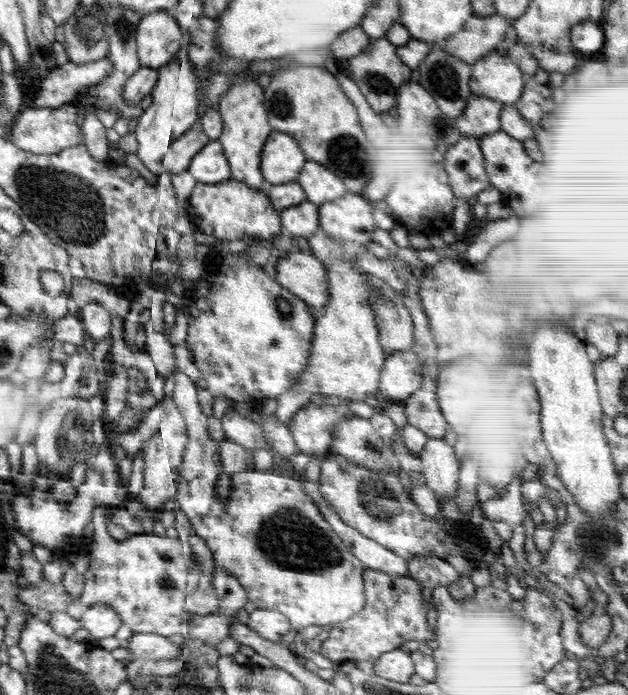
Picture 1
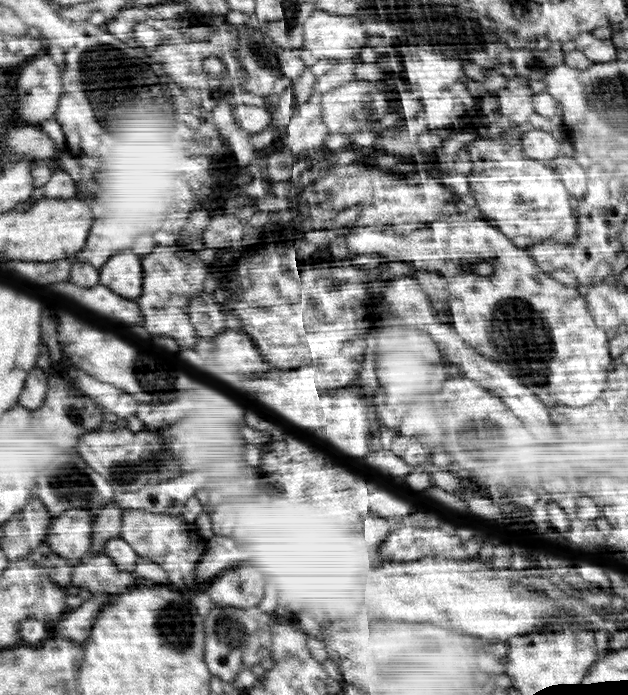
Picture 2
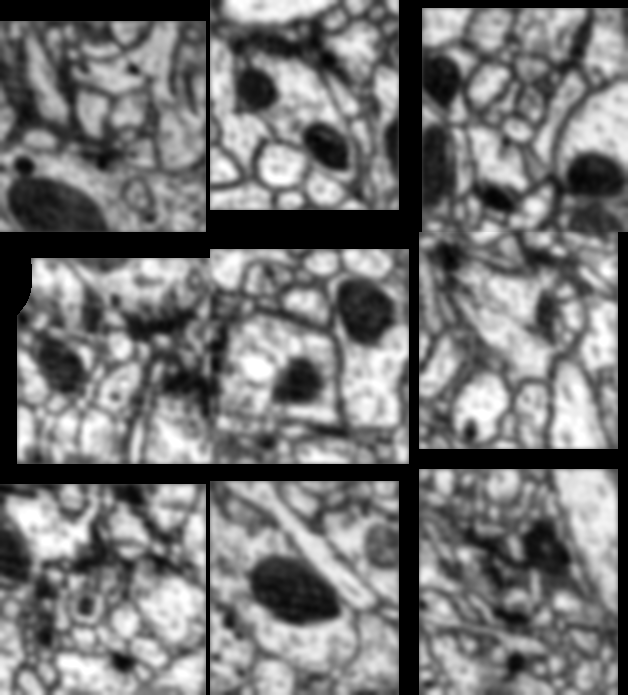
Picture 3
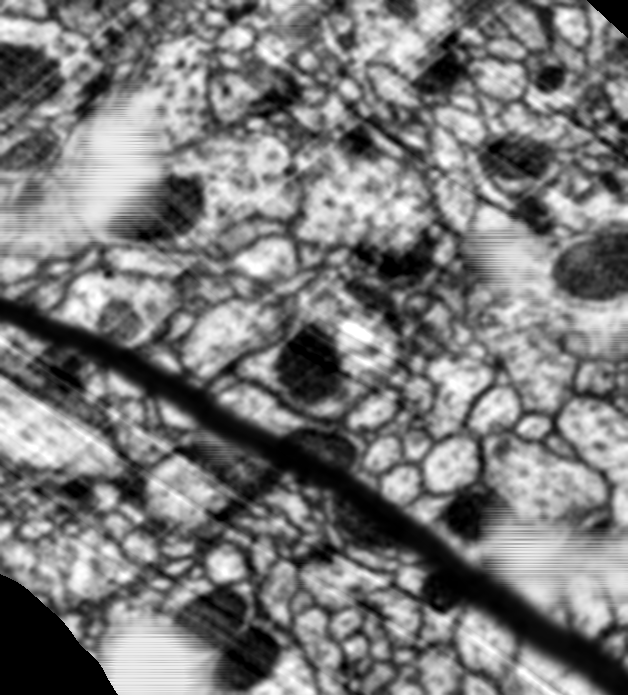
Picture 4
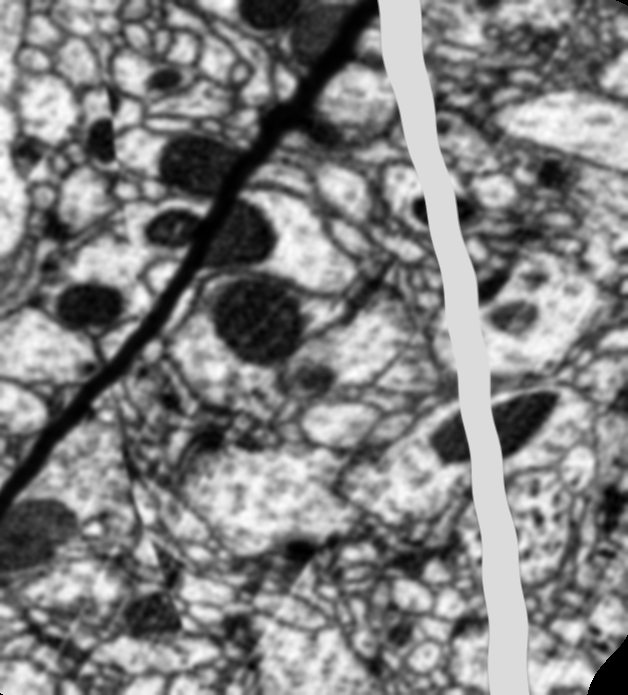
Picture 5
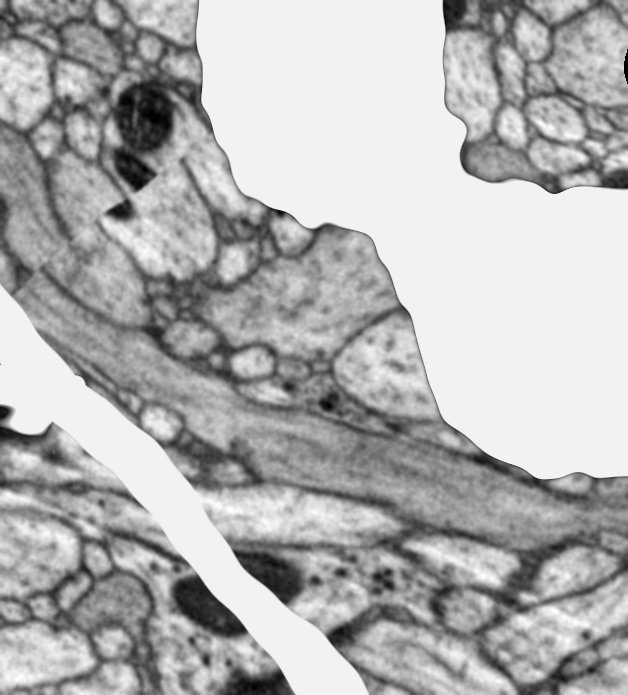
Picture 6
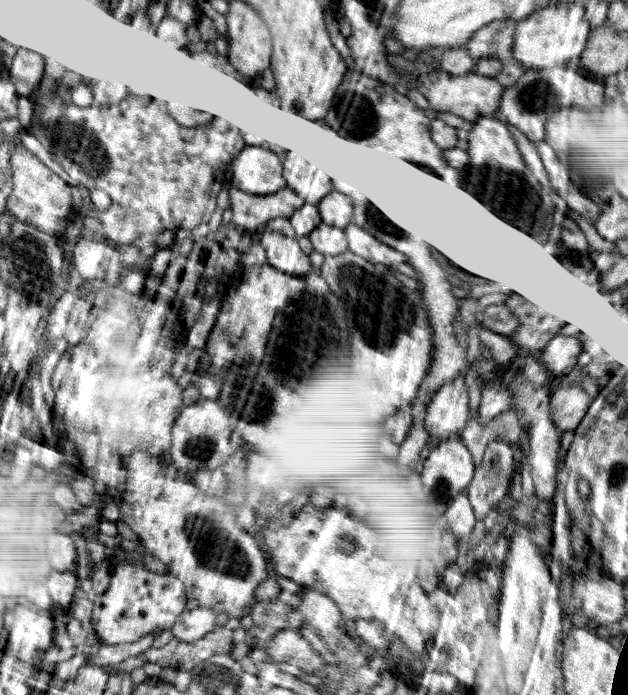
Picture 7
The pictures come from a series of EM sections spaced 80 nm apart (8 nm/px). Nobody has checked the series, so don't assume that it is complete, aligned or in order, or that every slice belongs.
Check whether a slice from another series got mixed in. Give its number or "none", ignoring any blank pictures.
6

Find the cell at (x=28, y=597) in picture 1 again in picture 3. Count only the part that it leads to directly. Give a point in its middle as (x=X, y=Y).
(x=89, y=608)

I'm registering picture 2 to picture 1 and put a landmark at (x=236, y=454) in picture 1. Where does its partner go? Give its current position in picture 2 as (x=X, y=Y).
(x=430, y=286)

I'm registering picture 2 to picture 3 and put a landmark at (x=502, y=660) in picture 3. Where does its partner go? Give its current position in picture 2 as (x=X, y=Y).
(x=615, y=538)

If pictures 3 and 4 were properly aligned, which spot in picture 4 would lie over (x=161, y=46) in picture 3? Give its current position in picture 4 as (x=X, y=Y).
(x=621, y=475)

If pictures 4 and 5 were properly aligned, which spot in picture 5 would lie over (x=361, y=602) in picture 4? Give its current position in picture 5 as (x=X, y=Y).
(x=175, y=79)

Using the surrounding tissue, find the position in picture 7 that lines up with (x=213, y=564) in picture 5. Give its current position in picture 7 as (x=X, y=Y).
(x=44, y=346)

